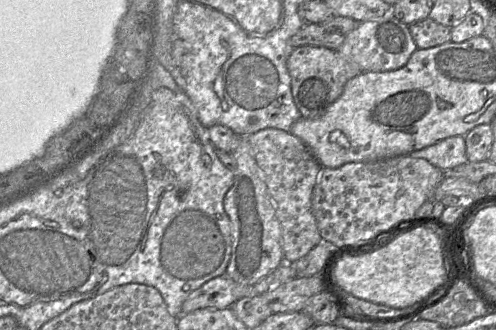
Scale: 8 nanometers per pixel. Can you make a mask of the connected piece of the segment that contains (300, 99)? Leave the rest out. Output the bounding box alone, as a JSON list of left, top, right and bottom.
[287,46,363,119]

